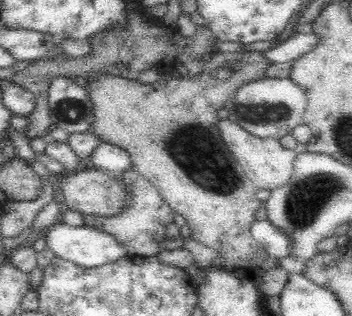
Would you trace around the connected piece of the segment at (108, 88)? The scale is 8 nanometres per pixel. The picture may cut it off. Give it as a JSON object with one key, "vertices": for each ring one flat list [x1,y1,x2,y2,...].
{"vertices":[[260,51,215,53,208,61,201,64,201,72,178,78,162,76,155,83,140,84,137,80,126,79,108,73,97,73,86,80,79,81,84,86,88,99,92,100,92,122,88,124,92,138,101,143,112,144,122,148,130,155,130,166,138,174,146,177,164,200,181,214,191,226,191,238,219,250,223,261,216,268,260,284,260,278,268,268,279,266,278,259,271,257,266,249,259,246,250,232,250,224,255,222,254,214,263,204,256,195,259,191,242,167,232,156,230,149,222,139,218,129,221,119,218,111,226,108,230,99,243,85,265,78,270,63]]}

